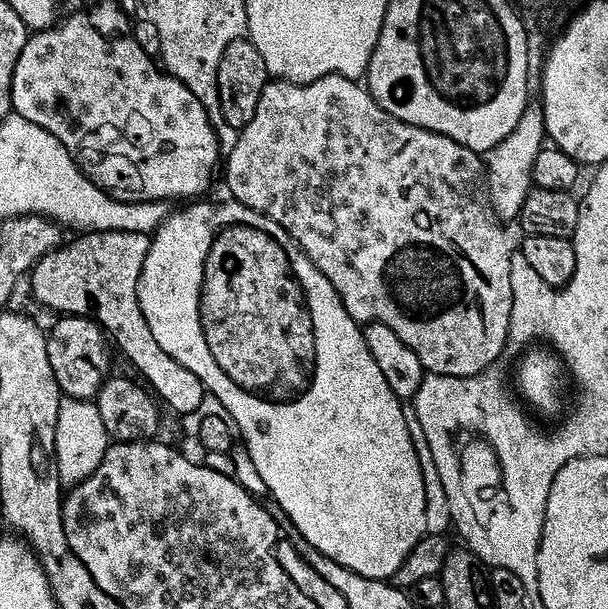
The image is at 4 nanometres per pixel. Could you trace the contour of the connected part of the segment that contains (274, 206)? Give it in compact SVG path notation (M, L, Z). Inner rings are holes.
M324 76L318 80L312 80L310 84L296 84L290 80L270 79L269 83L263 86L263 94L259 94L259 106L255 106L255 114L252 116L251 122L247 122L247 126L240 129L236 136L237 141L234 142L233 149L230 152L228 149L227 152L229 162L225 168L225 180L229 183L230 193L228 195L240 204L283 225L291 234L291 238L295 238L295 242L305 251L307 258L311 258L311 262L315 262L315 266L324 274L327 282L331 282L331 286L335 286L347 314L353 320L362 326L375 322L383 322L383 326L391 326L391 330L395 330L395 334L399 334L399 338L403 338L403 342L407 342L407 346L411 346L411 350L415 350L415 354L419 354L419 362L425 367L426 373L434 372L448 376L478 376L481 372L492 369L496 365L493 363L500 358L501 351L507 348L509 344L509 323L511 322L511 302L513 301L511 298L511 258L515 254L515 248L514 245L513 248L509 245L509 236L505 233L506 225L493 209L492 200L489 197L486 161L478 153L443 134L419 126L411 126L407 122L387 114L387 110L383 110L383 106L379 106L379 102L375 102L375 98L369 93L369 89L364 83L348 76Z

